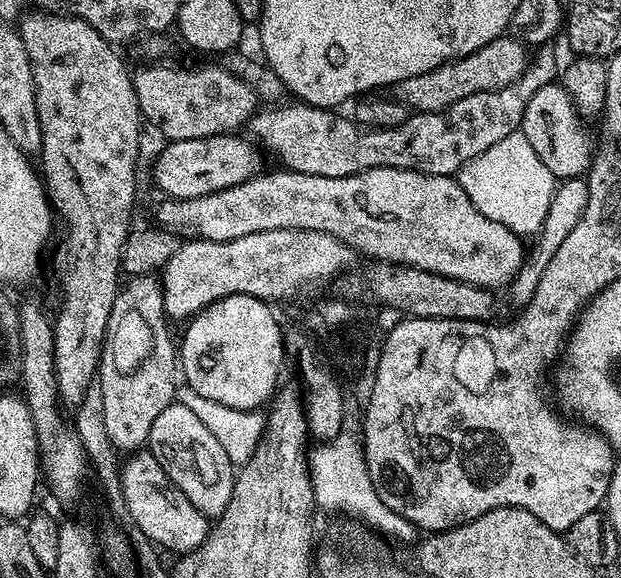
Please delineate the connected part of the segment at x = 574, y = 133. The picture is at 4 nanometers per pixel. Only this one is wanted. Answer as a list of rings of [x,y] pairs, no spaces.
[[[554,82],[543,86],[527,102],[527,110],[523,110],[523,122],[520,132],[525,135],[527,142],[531,142],[535,154],[539,154],[543,166],[551,170],[551,174],[558,181],[581,178],[588,173],[589,165],[593,163],[595,155],[595,140],[589,137],[584,128],[583,117],[577,112],[573,100],[567,90],[560,83]]]

